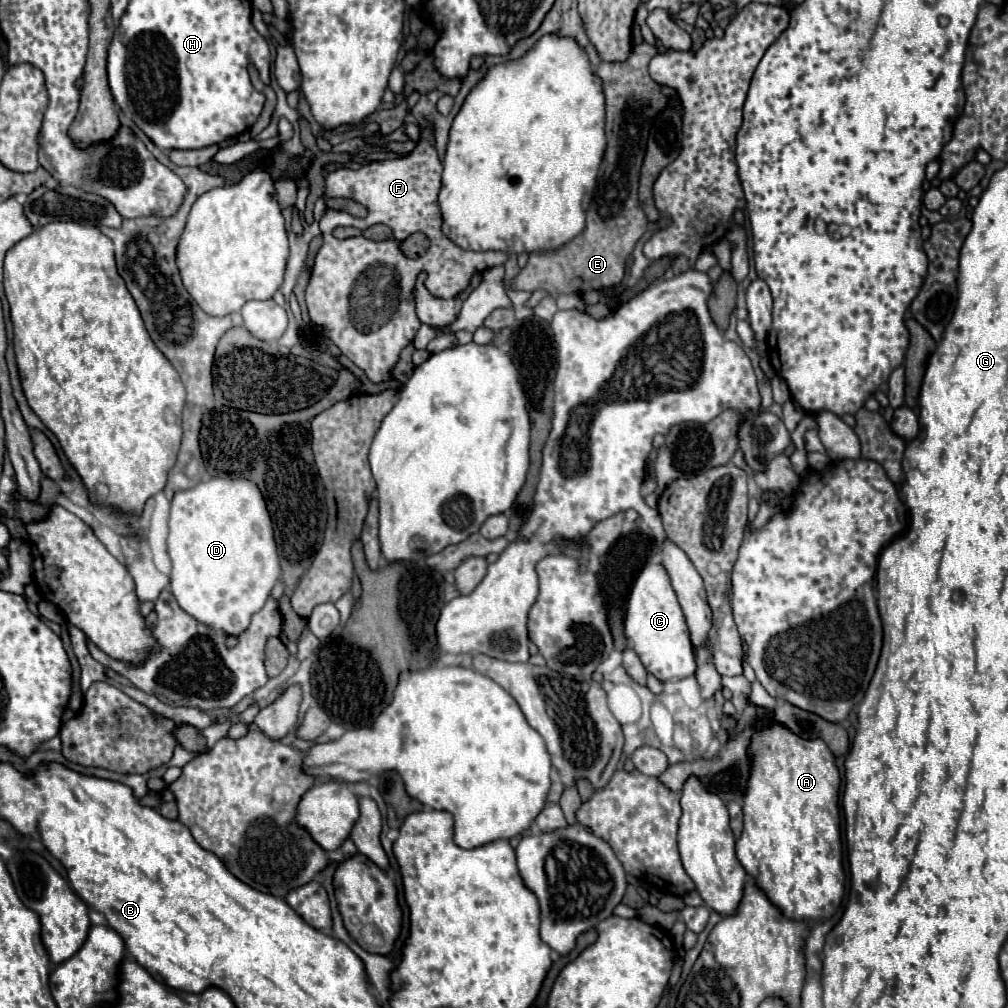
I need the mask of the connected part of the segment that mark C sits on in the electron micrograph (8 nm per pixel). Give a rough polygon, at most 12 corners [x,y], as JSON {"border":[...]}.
{"border":[[661,563],[635,581],[627,645],[661,683],[695,675],[697,649]]}

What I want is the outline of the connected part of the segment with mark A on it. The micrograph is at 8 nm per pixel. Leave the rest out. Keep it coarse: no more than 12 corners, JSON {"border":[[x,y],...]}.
{"border":[[751,737],[737,859],[791,919],[843,899],[825,741]]}

